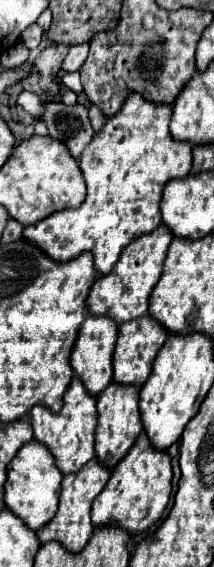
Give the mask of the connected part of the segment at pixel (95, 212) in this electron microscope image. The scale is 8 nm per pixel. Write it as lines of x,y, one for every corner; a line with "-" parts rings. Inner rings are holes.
132,93
122,109
106,121
104,129
94,135
92,143
84,149
80,157
80,169
88,187
86,201
76,209
58,211
50,217
46,217
40,223
34,223
22,231
22,237
30,243
34,243
40,251
44,251
54,261
70,261
76,255
90,251
94,255
94,269
98,275
106,275
112,271
116,261
120,259
120,253
126,245
130,245
134,239
152,233
156,225
160,225
160,197
162,189
172,179
188,177
192,167
192,145
174,141
168,125
170,125
170,105
156,105
150,101
144,101
138,93

